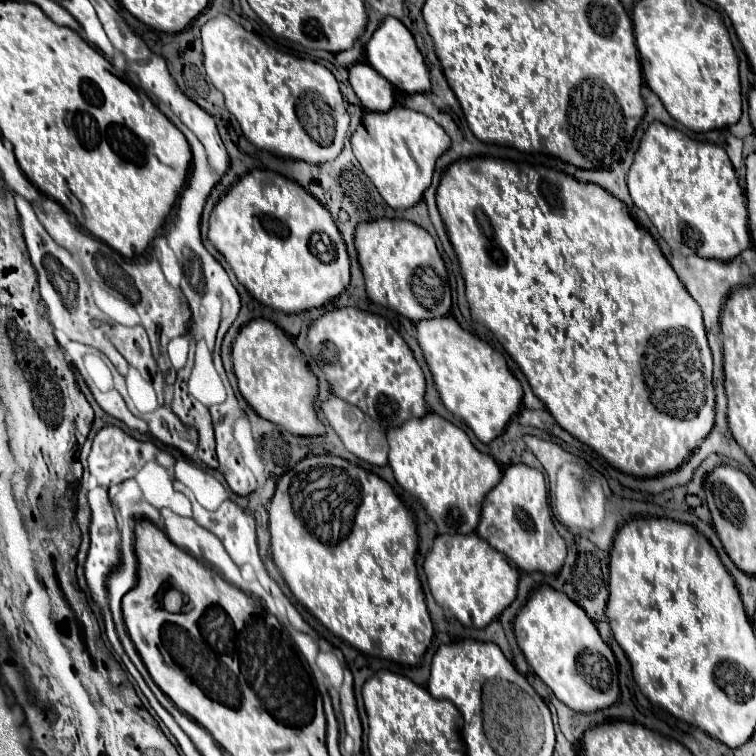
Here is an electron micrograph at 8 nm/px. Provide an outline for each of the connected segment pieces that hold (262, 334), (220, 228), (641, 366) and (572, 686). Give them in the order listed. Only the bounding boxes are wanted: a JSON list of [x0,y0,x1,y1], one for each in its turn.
[[231,319,325,435],[209,170,349,313],[437,157,715,477],[513,585,619,713]]

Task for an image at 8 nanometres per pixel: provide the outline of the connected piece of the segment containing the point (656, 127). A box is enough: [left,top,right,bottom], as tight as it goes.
[627,121,751,261]

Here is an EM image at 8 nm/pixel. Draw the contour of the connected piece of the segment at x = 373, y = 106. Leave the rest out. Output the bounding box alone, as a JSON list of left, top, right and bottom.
[349,63,393,111]

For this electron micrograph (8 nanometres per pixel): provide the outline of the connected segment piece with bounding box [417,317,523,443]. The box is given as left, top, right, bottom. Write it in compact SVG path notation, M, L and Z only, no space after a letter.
M453 317L419 321L417 341L447 411L465 421L479 441L491 443L499 437L509 419L517 413L523 397L523 389L507 369L505 357L479 337L461 329Z

